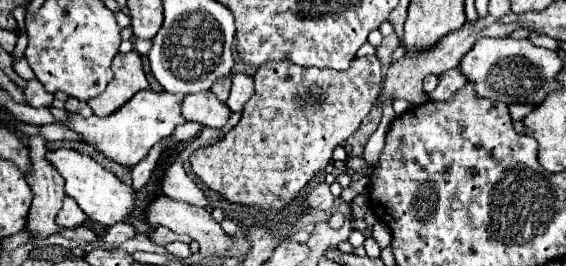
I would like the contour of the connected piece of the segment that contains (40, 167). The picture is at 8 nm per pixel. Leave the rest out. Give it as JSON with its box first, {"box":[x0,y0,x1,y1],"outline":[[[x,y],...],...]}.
{"box":[25,135,65,237],"outline":[[[31,135],[29,137],[29,159],[31,159],[31,171],[27,171],[25,179],[31,185],[33,191],[33,205],[29,211],[29,219],[27,219],[27,229],[35,235],[35,237],[49,237],[53,233],[59,231],[59,225],[55,223],[55,215],[65,199],[65,191],[63,191],[63,177],[59,175],[59,171],[55,171],[55,167],[51,167],[51,163],[47,163],[47,141],[41,135]]]}

